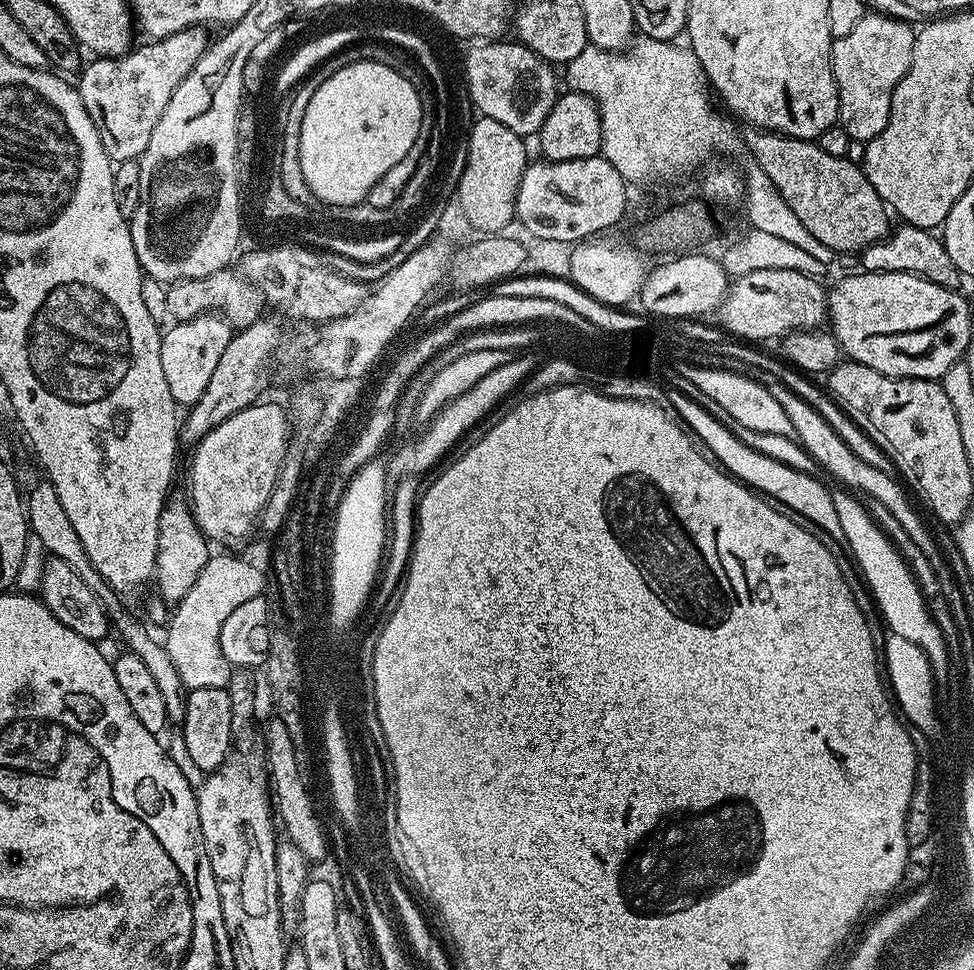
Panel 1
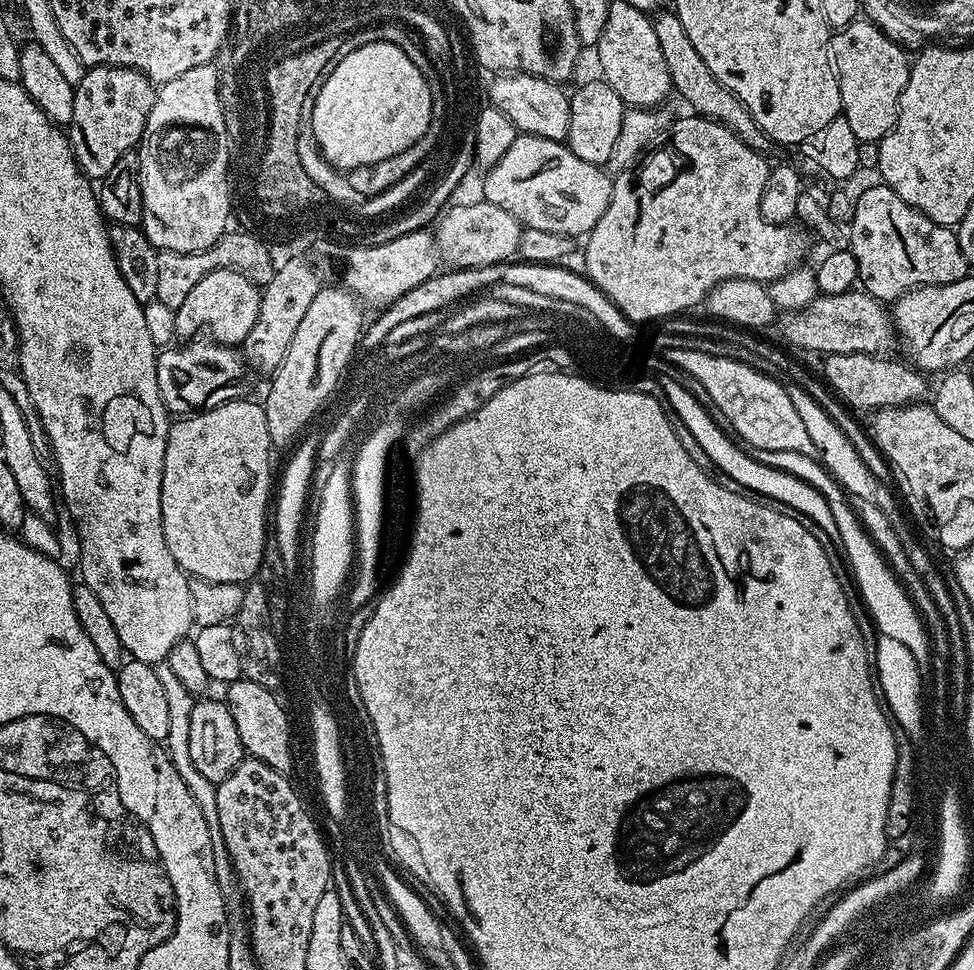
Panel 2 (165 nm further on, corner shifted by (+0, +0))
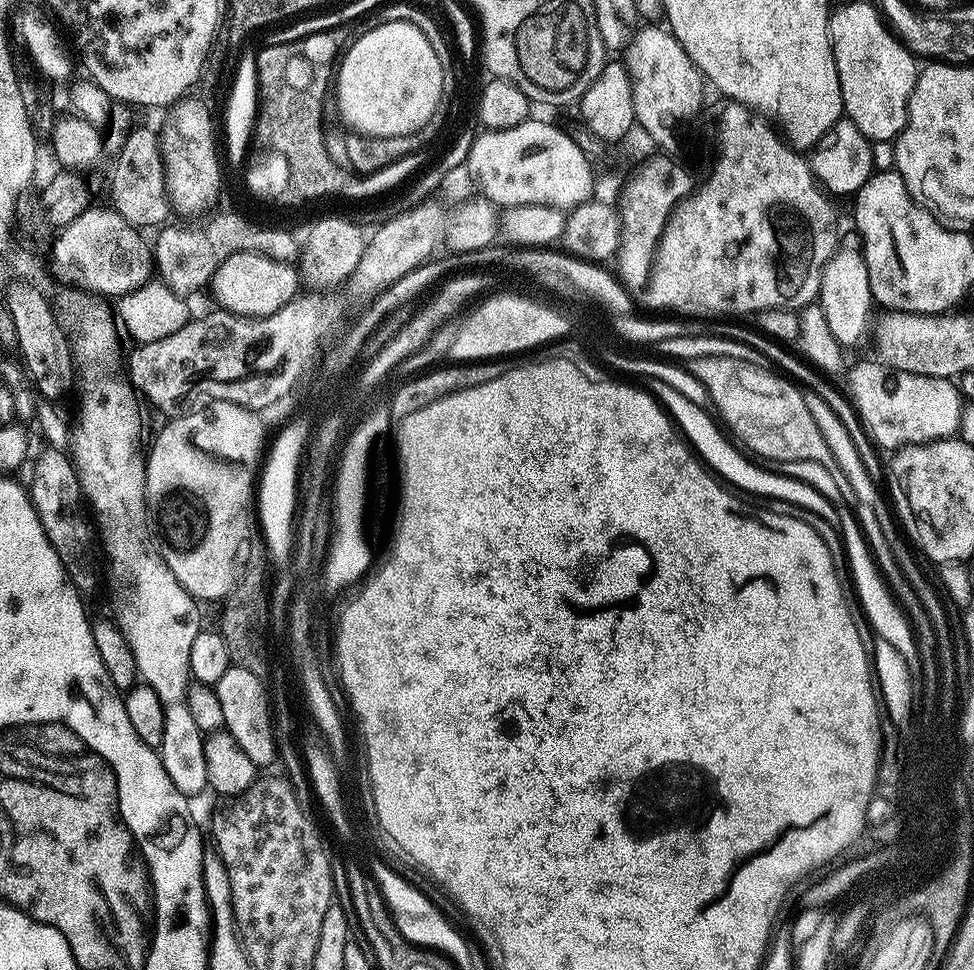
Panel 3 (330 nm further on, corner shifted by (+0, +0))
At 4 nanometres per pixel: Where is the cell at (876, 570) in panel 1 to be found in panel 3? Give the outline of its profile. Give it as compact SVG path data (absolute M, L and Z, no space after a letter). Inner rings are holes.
M790 461L781 462L777 465L770 462L766 465L767 469L776 472L785 478L798 479L799 482L808 483L814 490L820 491L826 499L836 508L838 519L838 527L841 536L844 538L844 546L848 550L848 566L850 569L851 581L854 585L855 595L858 597L858 604L867 616L868 623L871 625L872 631L877 637L886 642L890 642L894 649L899 652L907 669L911 673L917 673L921 670L921 662L919 654L916 653L915 638L912 633L912 627L904 614L903 609L896 603L895 597L889 592L889 587L885 583L884 577L878 569L872 553L869 551L868 541L861 532L860 523L857 515L851 507L844 504L838 487L834 483L831 474L826 467L819 465L814 461Z

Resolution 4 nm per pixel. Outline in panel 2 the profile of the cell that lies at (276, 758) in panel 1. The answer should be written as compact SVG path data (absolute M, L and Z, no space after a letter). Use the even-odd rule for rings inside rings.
M241 678L227 685L226 703L238 726L245 753L258 762L266 762L274 770L288 774L292 768L292 732L288 729L288 716L280 705L279 695L266 686Z

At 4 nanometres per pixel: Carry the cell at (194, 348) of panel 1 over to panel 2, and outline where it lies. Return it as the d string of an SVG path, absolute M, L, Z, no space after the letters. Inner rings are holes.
M232 268L214 270L206 274L206 278L202 278L194 290L190 290L190 294L186 294L182 306L175 308L176 335L180 338L196 338L205 328L209 332L205 333L218 344L243 345L244 339L258 322L260 297L261 289L258 285L240 272Z

